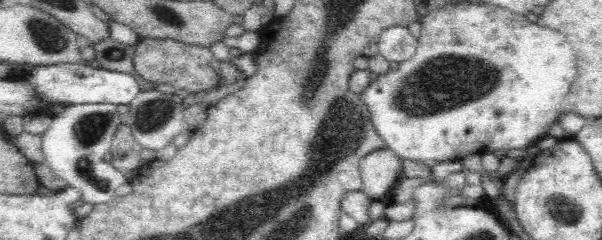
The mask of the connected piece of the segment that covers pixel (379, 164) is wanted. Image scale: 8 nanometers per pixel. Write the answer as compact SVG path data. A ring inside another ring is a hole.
M389 147L373 150L360 160L360 175L362 191L372 200L388 202L394 192L395 186L403 178L402 159L400 159Z

